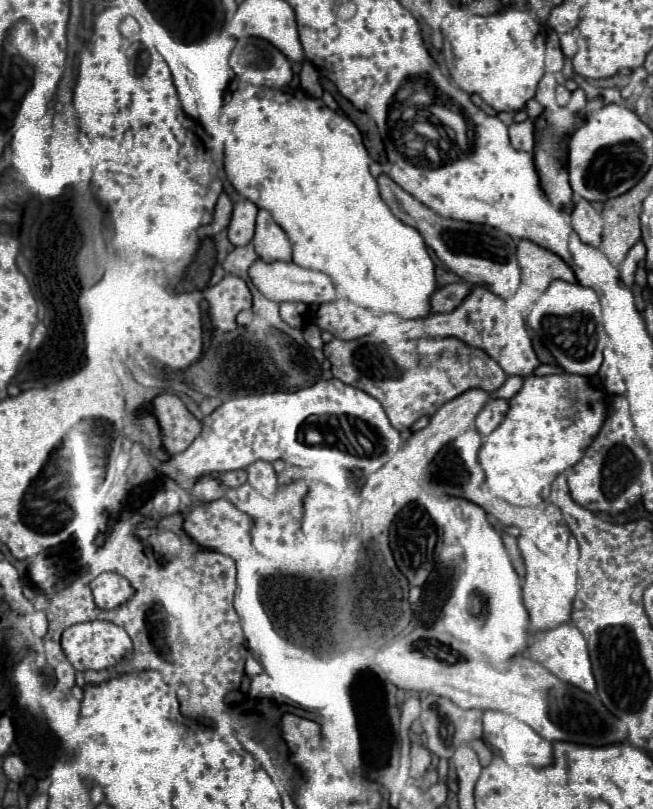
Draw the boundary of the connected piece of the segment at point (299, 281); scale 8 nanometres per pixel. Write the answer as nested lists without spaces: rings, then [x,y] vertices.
[[[257,258],[249,266],[249,278],[255,284],[255,288],[269,300],[273,302],[303,302],[303,304],[325,304],[335,300],[335,286],[331,278],[319,270],[309,270],[301,268],[293,262],[263,262]]]

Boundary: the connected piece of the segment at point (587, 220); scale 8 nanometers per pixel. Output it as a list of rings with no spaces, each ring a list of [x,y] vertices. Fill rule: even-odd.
[[[581,198],[579,202],[575,202],[571,214],[571,226],[585,244],[591,246],[601,244],[601,216],[587,200]]]

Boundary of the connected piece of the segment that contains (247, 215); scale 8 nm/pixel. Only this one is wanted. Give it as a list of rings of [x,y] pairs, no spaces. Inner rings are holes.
[[[239,200],[233,206],[231,222],[227,228],[227,236],[233,246],[245,246],[251,242],[255,234],[255,218],[257,218],[257,206],[251,200]]]

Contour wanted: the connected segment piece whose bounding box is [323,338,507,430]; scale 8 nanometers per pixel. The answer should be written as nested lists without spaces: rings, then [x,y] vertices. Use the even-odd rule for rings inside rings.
[[[333,338],[323,346],[323,352],[331,362],[333,376],[377,398],[397,430],[411,428],[411,424],[421,416],[433,416],[445,402],[471,388],[495,392],[507,378],[497,362],[487,358],[481,350],[473,350],[455,338],[419,340],[417,346],[419,348],[413,350],[413,358],[405,364],[405,368],[399,368],[383,348],[373,342],[369,344],[369,338],[357,338],[349,342]],[[473,360],[481,360],[483,368],[475,368]],[[473,370],[487,370],[487,376],[479,378],[481,374]]]

